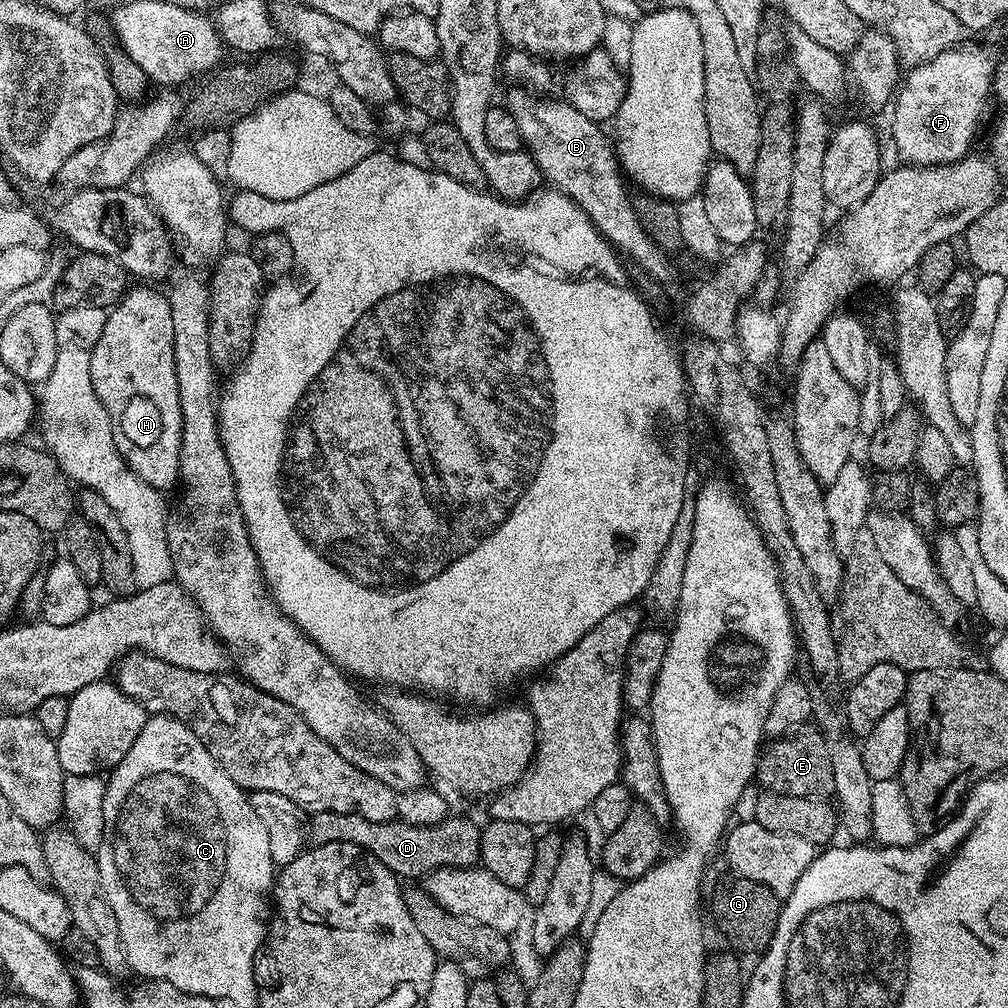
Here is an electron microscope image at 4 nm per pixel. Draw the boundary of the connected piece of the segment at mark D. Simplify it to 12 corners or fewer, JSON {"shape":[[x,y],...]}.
{"shape":[[314,812],[313,845],[350,842],[397,878],[471,868],[481,825]]}

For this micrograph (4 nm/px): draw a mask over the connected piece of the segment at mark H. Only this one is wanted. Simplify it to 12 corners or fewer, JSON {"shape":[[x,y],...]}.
{"shape":[[129,287],[91,348],[116,449],[150,486],[180,479],[174,318]]}

